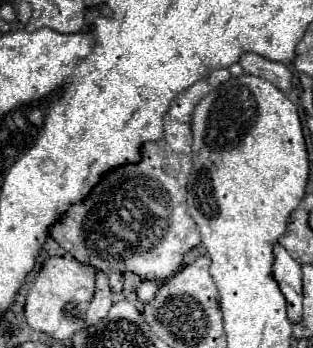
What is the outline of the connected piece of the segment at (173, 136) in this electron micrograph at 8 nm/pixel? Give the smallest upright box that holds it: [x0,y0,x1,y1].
[50,67,230,281]

